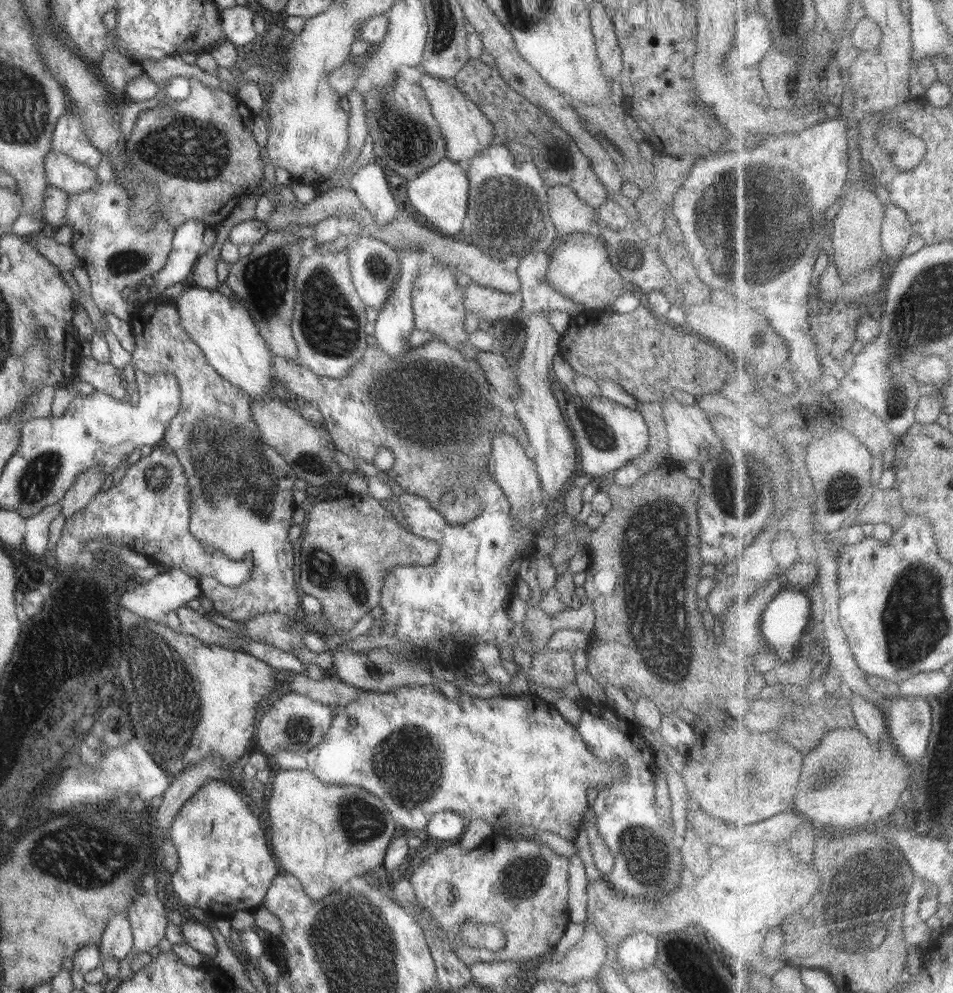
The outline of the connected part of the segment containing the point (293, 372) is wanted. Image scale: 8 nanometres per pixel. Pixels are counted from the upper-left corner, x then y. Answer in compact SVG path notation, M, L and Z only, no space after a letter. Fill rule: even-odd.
M433 339L421 346L410 347L406 354L390 358L378 346L368 346L360 362L351 368L344 378L334 379L321 377L299 363L282 357L274 357L274 375L284 383L290 392L297 394L303 403L312 403L322 413L327 425L326 431L334 443L334 448L340 450L350 459L365 459L372 463L378 448L390 448L396 458L394 468L383 472L382 476L389 481L398 482L404 492L424 498L436 511L442 513L449 523L462 524L470 521L481 511L481 505L471 495L465 492L457 472L468 462L474 462L483 472L488 470L491 457L492 432L504 431L518 440L521 432L520 420L516 414L506 414L501 408L492 406L492 389L490 382L484 378L480 364L475 362L474 352L466 351L463 356L457 345L444 339ZM460 390L460 408L456 416L456 394ZM452 492L454 502L442 504L440 498Z

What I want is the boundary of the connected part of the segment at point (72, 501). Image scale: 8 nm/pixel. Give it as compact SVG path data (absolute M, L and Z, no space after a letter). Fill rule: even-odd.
M92 466L91 470L86 470L76 477L76 481L72 483L65 498L60 502L61 512L66 519L83 510L94 499L94 496L100 493L106 476L101 466Z

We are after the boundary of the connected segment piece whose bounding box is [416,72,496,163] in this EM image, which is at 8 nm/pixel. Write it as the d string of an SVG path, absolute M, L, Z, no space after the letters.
M422 72L416 84L422 88L425 98L432 108L432 114L434 114L434 118L440 126L440 132L446 140L446 156L452 162L459 163L472 158L478 155L484 147L495 144L496 134L494 134L492 122L488 120L478 105L468 99L458 87L454 86L452 81L434 78L428 73Z

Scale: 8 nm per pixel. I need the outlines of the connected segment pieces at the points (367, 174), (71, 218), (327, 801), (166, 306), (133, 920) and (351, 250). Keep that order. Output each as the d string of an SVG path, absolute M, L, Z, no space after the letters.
M371 161L362 165L350 178L348 188L358 195L379 225L386 225L397 218L400 206L396 204L386 176L378 164L372 164Z
M102 180L82 194L68 198L64 214L64 225L72 226L71 246L86 269L90 279L91 297L103 313L111 313L110 304L100 302L100 284L112 287L112 296L132 283L141 283L143 278L162 270L172 250L175 228L165 218L154 217L154 225L148 231L138 231L130 219L132 199L127 190L118 182L104 183Z
M279 770L268 787L266 801L268 846L282 872L300 880L312 900L328 896L332 890L347 886L352 876L361 876L383 864L386 848L396 836L396 822L383 801L354 785L329 785L308 770Z
M157 300L138 307L132 315L130 324L136 333L135 349L131 352L132 366L146 374L174 373L180 385L180 408L176 416L168 422L164 434L164 442L172 448L179 459L191 489L191 511L189 531L202 541L208 553L220 552L229 560L251 561L249 580L235 587L224 586L211 577L197 579L201 594L207 598L209 608L216 610L226 618L236 621L252 619L262 613L278 612L297 618L300 615L301 603L296 574L294 574L294 550L288 539L288 530L292 526L292 515L296 509L293 499L296 474L276 453L276 449L267 446L261 438L256 422L252 418L250 397L245 396L242 389L230 384L222 378L214 367L206 360L202 349L190 338L187 330L180 324L178 310L170 301L159 303Z
M141 892L130 904L126 915L133 931L133 959L137 953L150 953L165 938L168 919L164 899L158 895Z
M353 237L346 247L348 251L348 266L352 282L358 291L360 298L368 308L382 310L382 306L388 301L388 296L394 288L394 282L398 282L400 272L399 250L392 249L384 242L363 237Z

